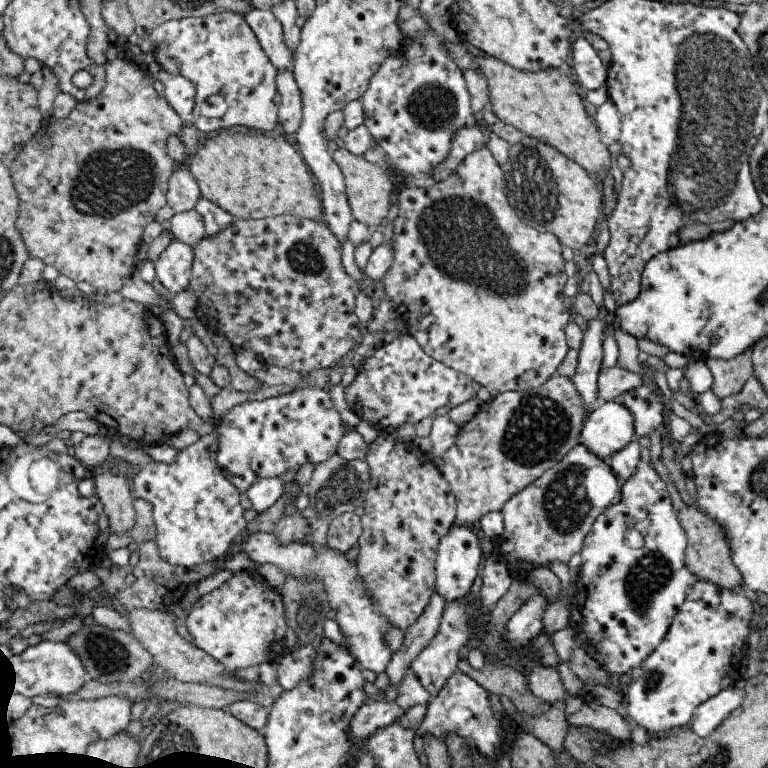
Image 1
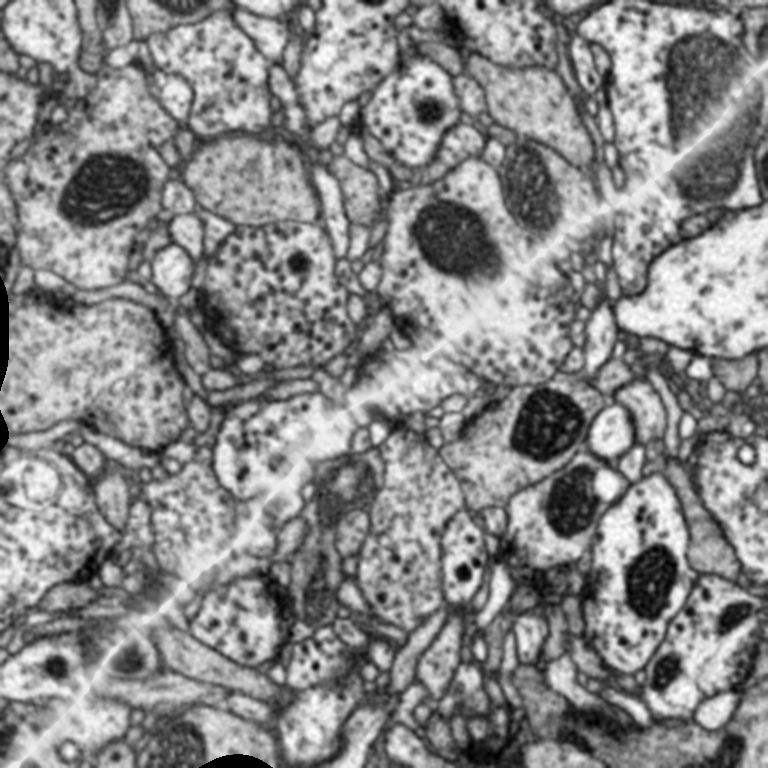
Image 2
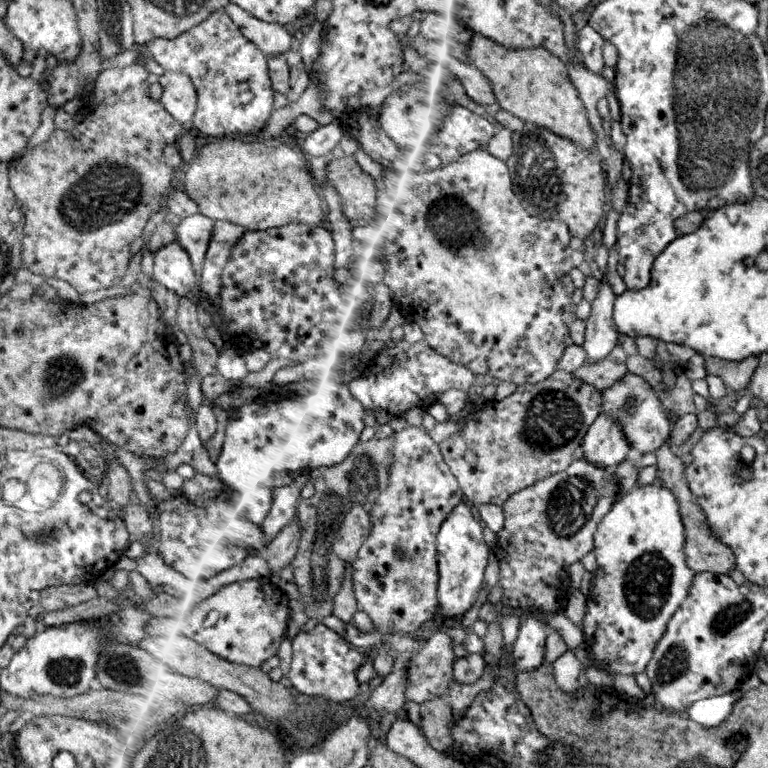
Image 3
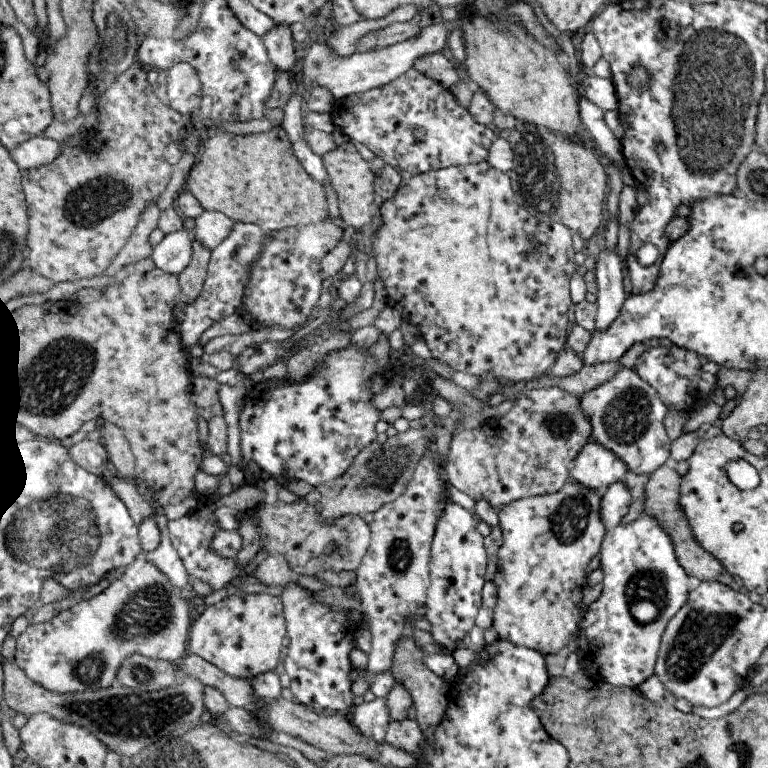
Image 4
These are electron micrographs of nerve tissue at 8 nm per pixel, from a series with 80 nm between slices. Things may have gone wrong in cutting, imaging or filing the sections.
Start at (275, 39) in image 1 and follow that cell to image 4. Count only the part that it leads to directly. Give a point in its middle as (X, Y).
(249, 15)

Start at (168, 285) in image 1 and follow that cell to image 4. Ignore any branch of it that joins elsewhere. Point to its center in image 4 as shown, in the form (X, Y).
(174, 253)

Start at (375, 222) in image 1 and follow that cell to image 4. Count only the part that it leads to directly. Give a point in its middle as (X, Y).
(353, 181)

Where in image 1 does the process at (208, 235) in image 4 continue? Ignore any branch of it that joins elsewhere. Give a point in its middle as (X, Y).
(189, 226)

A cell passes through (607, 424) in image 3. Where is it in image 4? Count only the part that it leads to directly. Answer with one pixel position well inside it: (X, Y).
(595, 467)

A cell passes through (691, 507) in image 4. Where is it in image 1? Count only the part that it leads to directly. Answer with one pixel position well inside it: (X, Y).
(760, 490)

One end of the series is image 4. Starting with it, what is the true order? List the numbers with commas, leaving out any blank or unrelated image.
4, 3, 2, 1

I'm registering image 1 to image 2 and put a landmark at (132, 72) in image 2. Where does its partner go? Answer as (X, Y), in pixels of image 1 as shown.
(137, 68)

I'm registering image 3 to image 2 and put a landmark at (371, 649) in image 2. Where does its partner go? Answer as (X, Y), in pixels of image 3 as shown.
(369, 647)

